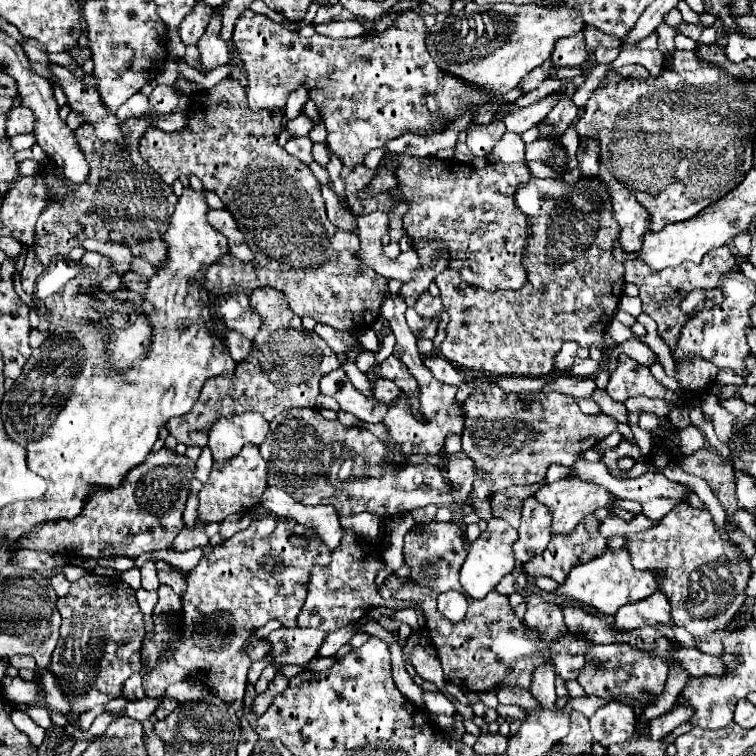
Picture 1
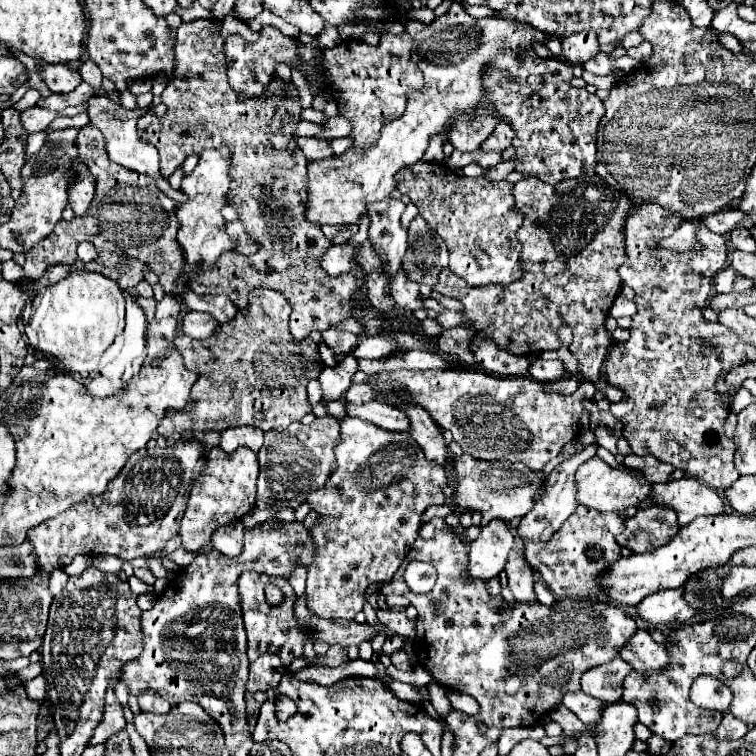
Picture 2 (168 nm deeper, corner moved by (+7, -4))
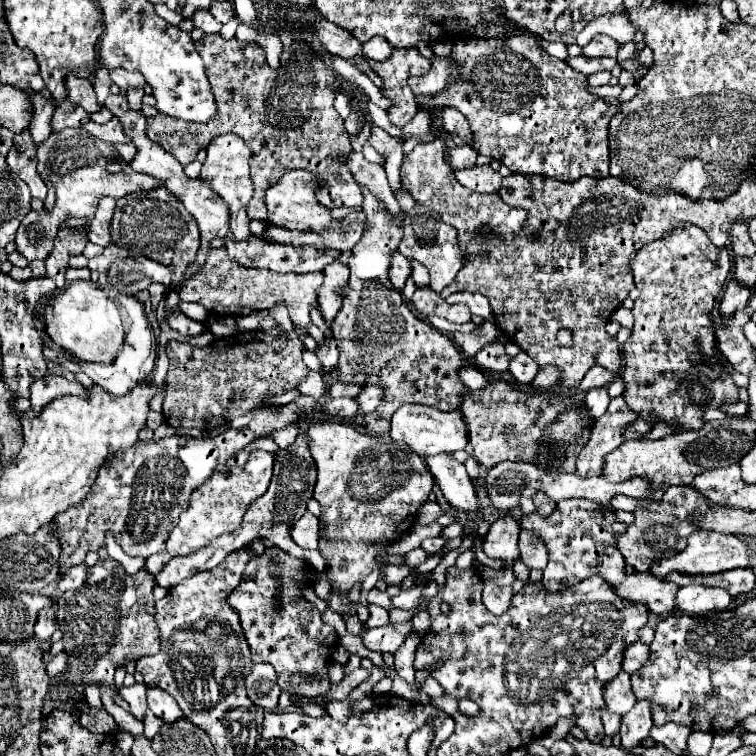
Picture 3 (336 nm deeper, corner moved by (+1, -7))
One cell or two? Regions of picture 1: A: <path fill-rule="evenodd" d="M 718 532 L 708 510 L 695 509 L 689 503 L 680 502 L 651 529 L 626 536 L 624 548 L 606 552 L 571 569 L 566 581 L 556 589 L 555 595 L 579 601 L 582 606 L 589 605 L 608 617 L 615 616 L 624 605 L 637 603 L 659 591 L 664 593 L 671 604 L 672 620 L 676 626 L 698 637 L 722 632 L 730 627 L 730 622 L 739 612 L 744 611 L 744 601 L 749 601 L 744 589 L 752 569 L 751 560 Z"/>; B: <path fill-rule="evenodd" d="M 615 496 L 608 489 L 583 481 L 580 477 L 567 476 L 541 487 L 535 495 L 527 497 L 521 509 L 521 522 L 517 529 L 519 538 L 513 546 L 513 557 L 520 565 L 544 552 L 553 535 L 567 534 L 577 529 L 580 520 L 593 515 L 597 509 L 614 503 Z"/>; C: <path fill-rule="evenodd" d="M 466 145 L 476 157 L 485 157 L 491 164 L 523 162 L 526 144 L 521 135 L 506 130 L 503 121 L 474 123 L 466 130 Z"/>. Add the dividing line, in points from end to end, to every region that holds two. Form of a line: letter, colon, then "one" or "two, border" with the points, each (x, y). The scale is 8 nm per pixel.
A: two, border (624, 548), (628, 550), (633, 566), (657, 573), (659, 590)
B: two, border (535, 495), (551, 513), (550, 531), (553, 534)
C: two, border (507, 130), (491, 148), (486, 157)

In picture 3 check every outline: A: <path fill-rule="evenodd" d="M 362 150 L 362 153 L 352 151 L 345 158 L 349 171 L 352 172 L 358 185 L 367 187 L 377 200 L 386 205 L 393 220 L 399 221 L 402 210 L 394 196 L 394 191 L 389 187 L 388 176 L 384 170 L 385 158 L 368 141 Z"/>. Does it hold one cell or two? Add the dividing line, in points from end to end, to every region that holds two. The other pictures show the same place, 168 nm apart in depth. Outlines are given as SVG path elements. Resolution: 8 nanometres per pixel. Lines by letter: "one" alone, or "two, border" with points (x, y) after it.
A: two, border (362, 153), (367, 160), (372, 163), (379, 163), (383, 167)

